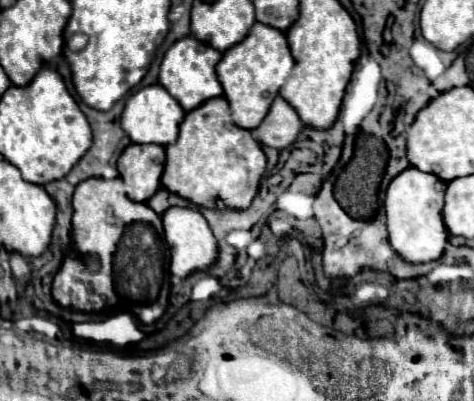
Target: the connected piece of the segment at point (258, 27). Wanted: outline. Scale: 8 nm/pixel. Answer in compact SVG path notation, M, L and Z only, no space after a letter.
M254 22L248 38L236 44L232 50L226 50L222 60L216 66L220 84L224 88L224 96L232 110L232 120L240 128L256 128L264 120L270 110L272 100L278 96L280 86L294 66L294 58L290 54L286 34L278 28L266 26L262 22Z

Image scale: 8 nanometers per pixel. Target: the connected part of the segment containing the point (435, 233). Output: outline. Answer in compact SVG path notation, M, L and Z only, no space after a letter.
M414 166L402 170L386 188L384 210L388 220L390 244L406 262L438 260L446 246L446 226L442 220L446 182L434 174L426 174Z

